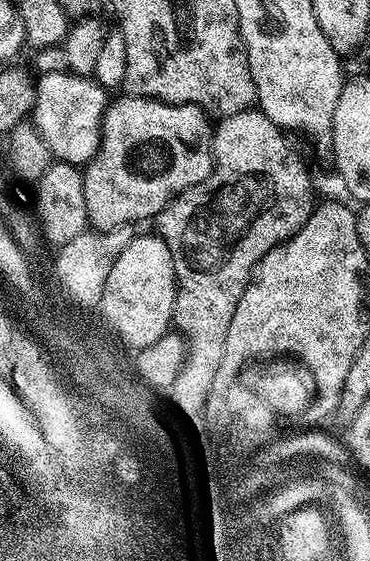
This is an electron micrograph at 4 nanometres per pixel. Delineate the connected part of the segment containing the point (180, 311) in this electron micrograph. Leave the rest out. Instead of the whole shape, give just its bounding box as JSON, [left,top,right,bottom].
[157,109,316,415]

